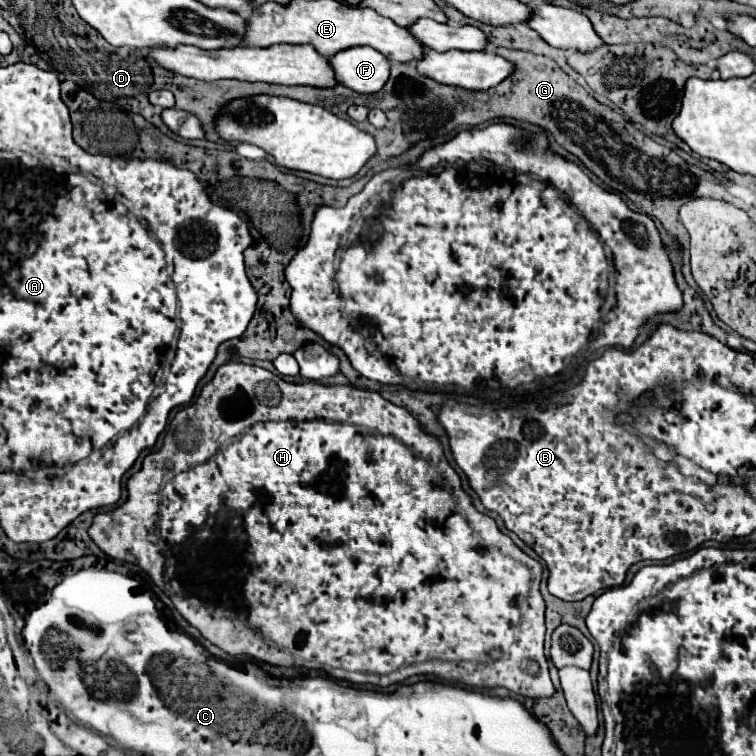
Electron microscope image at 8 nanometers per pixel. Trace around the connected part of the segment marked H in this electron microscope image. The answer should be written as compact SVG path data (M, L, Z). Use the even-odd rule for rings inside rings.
M224 363L218 367L214 381L204 385L198 399L194 403L182 407L176 413L176 417L172 419L172 423L166 431L162 449L158 453L154 453L154 451L148 453L144 457L142 469L128 479L128 501L112 511L98 513L94 517L94 523L88 529L88 533L90 533L92 541L108 557L138 565L142 571L146 571L148 577L172 599L178 613L192 627L196 627L206 641L210 641L212 645L216 645L218 649L222 649L228 655L246 655L246 657L252 657L260 663L288 667L288 669L296 667L296 669L306 669L306 671L326 671L330 667L330 669L376 673L376 675L390 675L396 669L400 669L402 665L424 663L424 661L434 659L434 661L446 663L446 673L444 673L444 675L448 675L446 681L456 681L466 687L478 687L478 689L506 687L506 689L514 691L516 695L524 695L524 697L532 699L552 697L554 685L550 681L548 659L544 655L544 631L546 631L546 627L544 627L544 599L538 589L540 579L542 579L542 565L538 561L534 561L532 557L528 557L518 545L514 545L514 541L498 529L496 521L490 515L476 511L472 497L466 491L462 497L458 497L458 491L464 491L460 485L460 477L448 465L440 439L426 433L414 415L410 415L404 407L398 407L398 405L386 401L380 393L356 389L350 385L326 387L320 382L311 380L298 384L287 383L282 381L278 375L274 375L262 367L254 367L254 365L246 365L246 363ZM366 411L374 411L374 429L372 431L370 431L370 427L360 429L360 425L368 423ZM228 501L244 501L244 505L240 507L242 513L238 507L234 509L234 513L228 513Z

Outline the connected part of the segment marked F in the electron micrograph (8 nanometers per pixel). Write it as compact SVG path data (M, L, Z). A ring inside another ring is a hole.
M350 47L328 59L336 81L358 93L376 93L388 81L388 59L370 47Z

